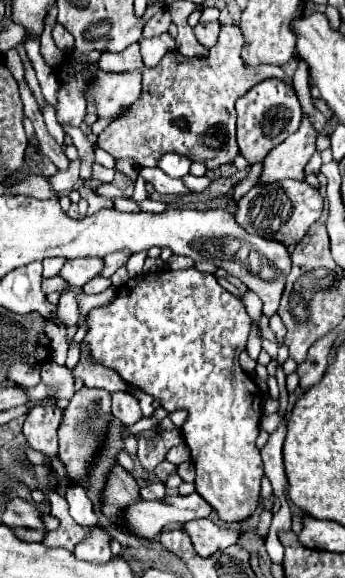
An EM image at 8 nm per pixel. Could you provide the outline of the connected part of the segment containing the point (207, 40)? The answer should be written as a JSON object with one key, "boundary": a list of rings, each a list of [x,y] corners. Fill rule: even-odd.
{"boundary":[[[214,21],[214,23],[198,23],[194,27],[194,35],[196,39],[204,45],[204,47],[212,47],[218,39],[218,31],[220,31],[220,23]]]}

